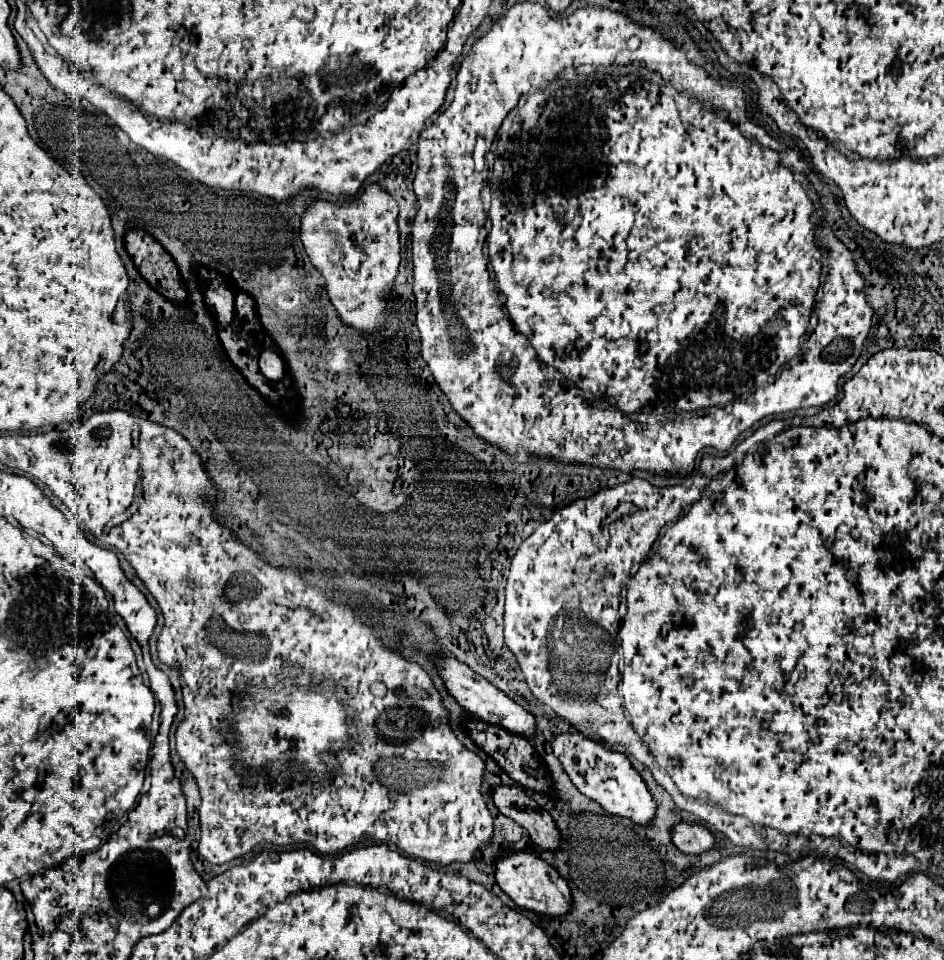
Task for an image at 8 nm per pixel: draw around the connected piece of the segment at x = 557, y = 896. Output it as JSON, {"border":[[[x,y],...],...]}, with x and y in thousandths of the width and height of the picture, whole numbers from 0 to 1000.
{"border":[[[540,888],[525,898],[525,919],[528,923],[551,944],[574,954],[600,954],[608,946],[606,929],[602,919],[583,900],[559,888]]]}

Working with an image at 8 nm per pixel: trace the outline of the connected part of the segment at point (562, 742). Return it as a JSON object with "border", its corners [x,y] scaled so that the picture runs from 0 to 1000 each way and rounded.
{"border":[[[612,763],[591,765],[585,773],[585,781],[587,788],[595,794],[604,813],[610,817],[610,821],[625,833],[631,833],[642,846],[669,854],[672,858],[682,863],[693,854],[697,838],[689,827],[689,823],[684,821],[680,808],[672,802],[672,798],[661,785],[646,783],[638,775],[631,775]]]}

